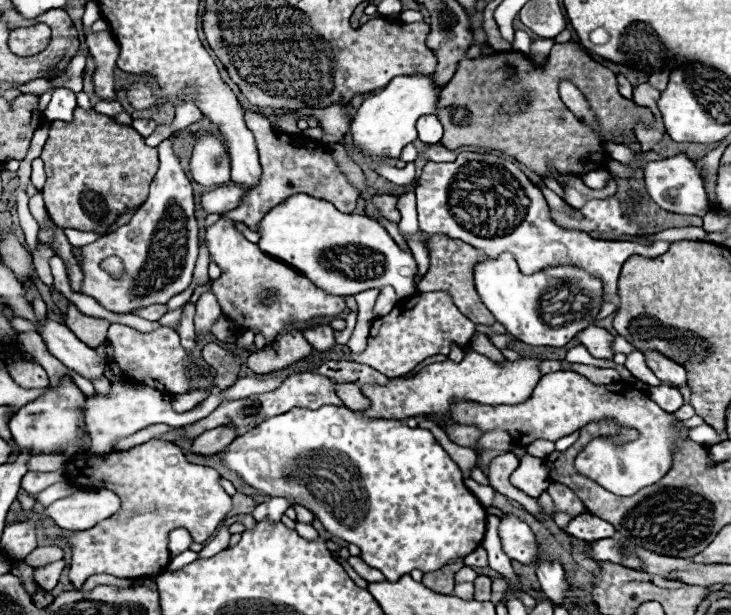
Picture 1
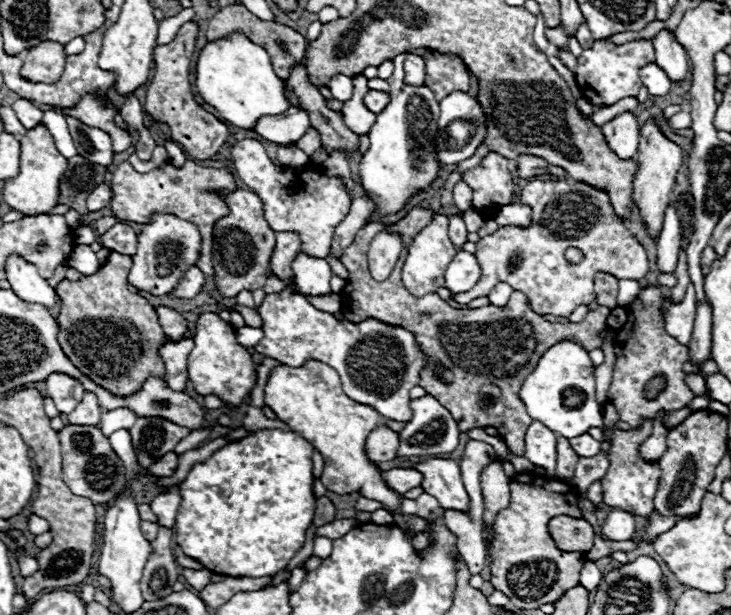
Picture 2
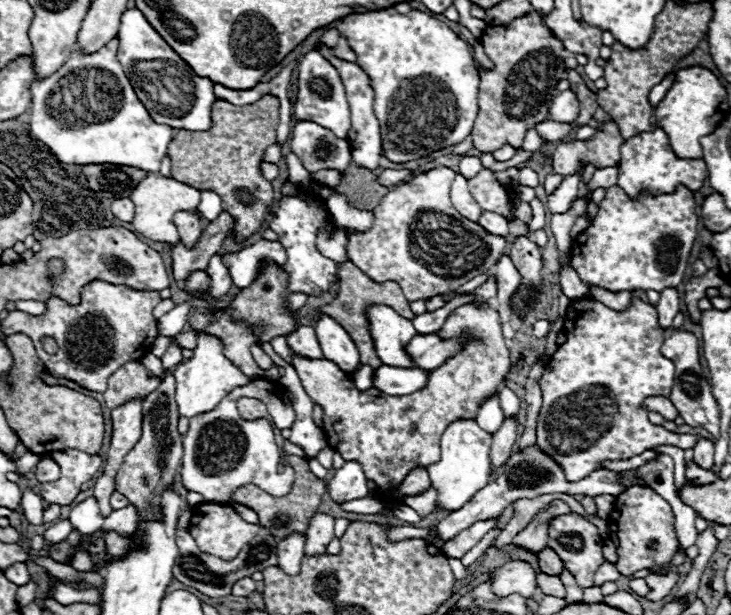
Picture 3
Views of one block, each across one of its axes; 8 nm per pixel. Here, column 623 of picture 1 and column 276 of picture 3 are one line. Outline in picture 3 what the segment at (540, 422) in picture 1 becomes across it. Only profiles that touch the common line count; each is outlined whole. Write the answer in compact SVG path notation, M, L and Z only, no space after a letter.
M256 378L242 388L234 388L230 396L226 396L222 404L214 408L214 412L192 416L188 432L182 436L184 458L180 476L186 490L200 492L204 502L226 504L230 496L244 484L254 484L264 492L270 492L270 496L284 496L292 488L294 470L282 460L282 452L274 442L272 424L264 418L244 420L238 416L236 402L244 396L256 396L258 400L262 400L268 406L272 424L276 424L276 428L292 428L292 424L296 422L296 412L292 404L284 402L282 396L276 394L274 384L268 386L264 378Z

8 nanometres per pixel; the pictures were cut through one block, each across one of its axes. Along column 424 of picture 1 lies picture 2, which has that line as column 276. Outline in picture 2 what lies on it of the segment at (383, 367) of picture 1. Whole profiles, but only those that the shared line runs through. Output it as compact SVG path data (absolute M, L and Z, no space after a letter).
M294 288L266 294L258 312L264 320L264 338L254 346L256 352L276 358L286 366L302 366L310 358L320 360L340 374L342 388L354 402L372 406L380 416L396 422L412 418L408 392L418 384L424 366L424 354L412 332L378 320L364 320L360 324L338 322L330 312L314 308Z

